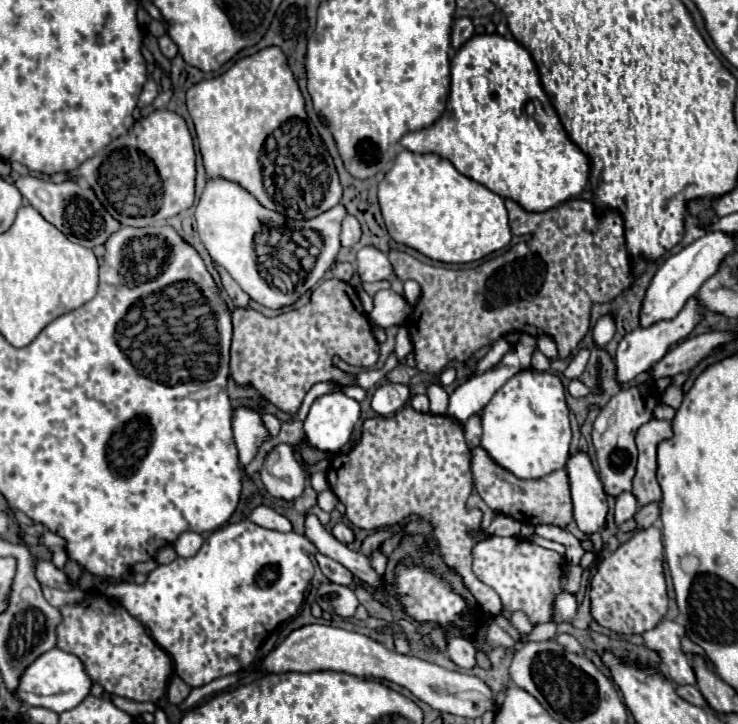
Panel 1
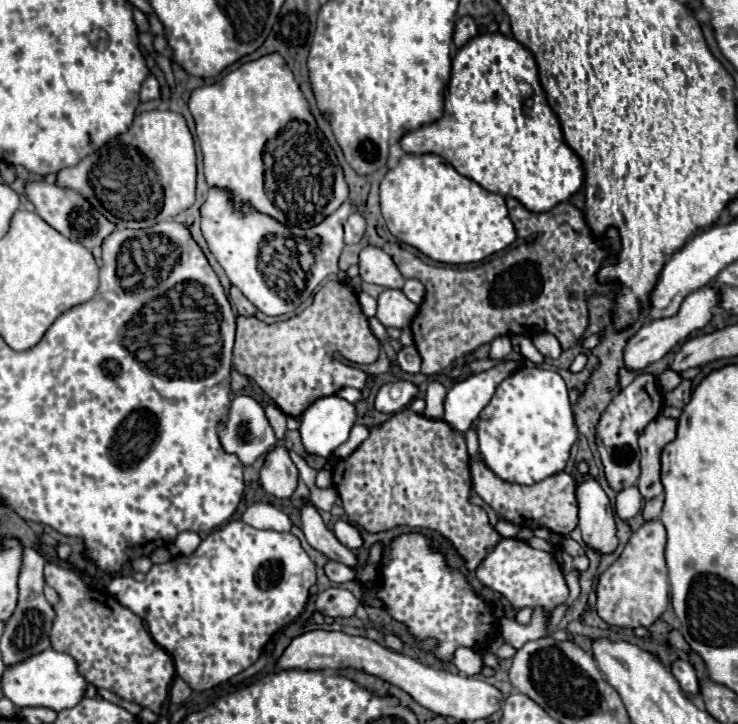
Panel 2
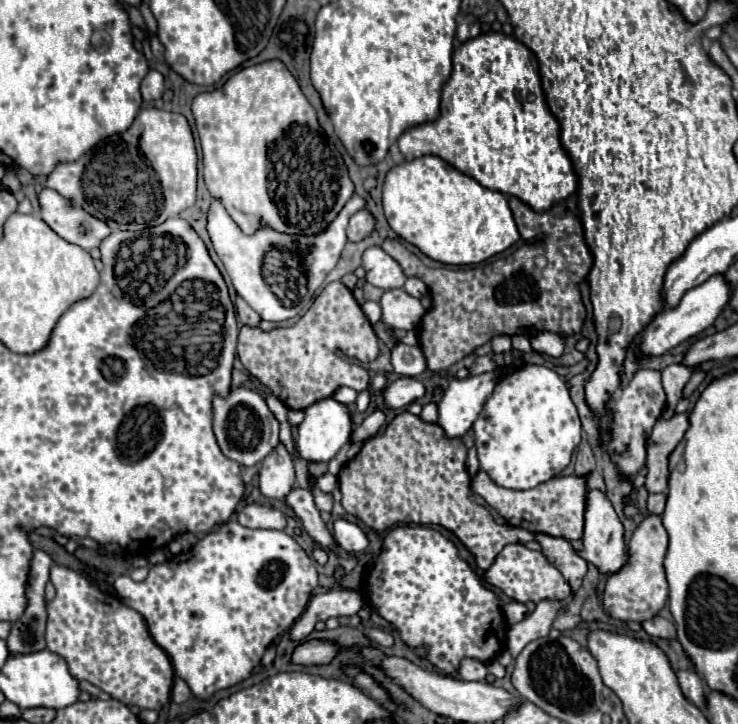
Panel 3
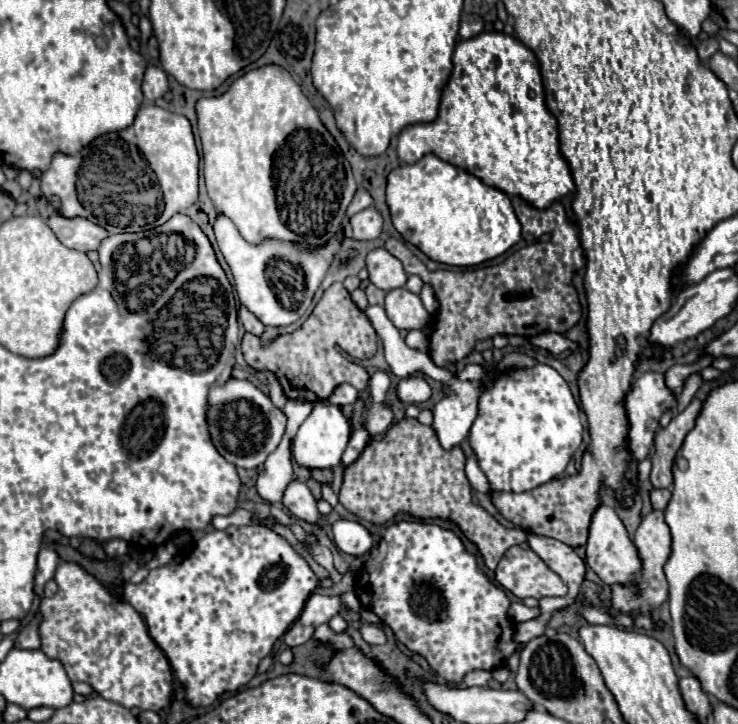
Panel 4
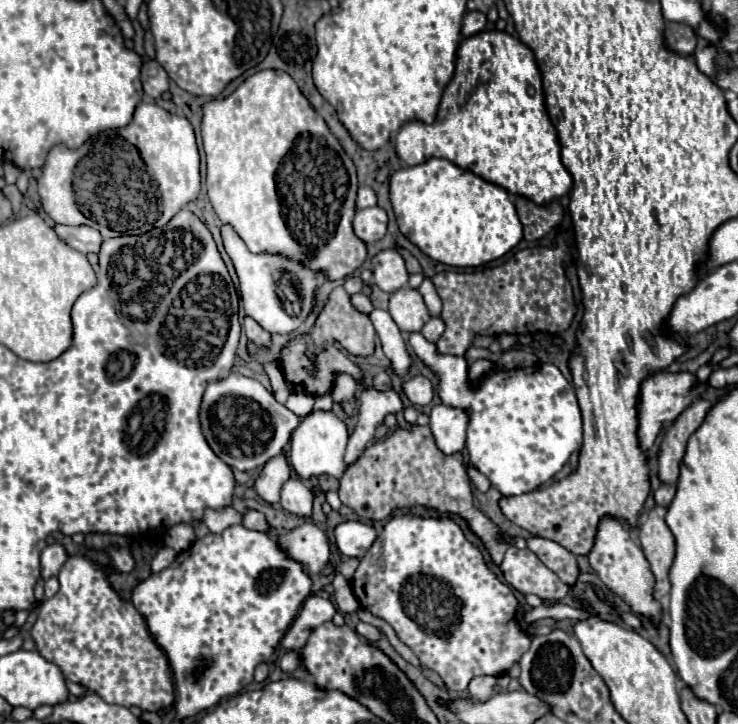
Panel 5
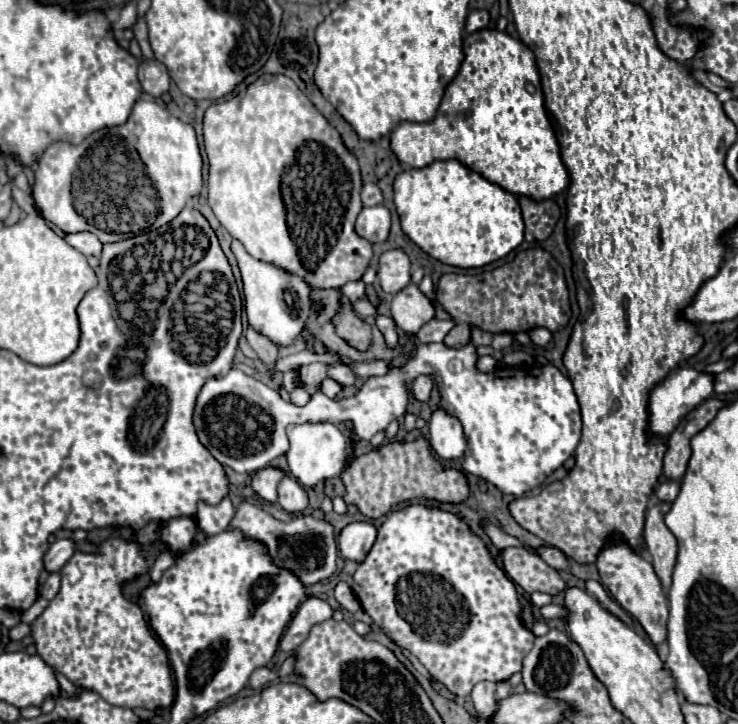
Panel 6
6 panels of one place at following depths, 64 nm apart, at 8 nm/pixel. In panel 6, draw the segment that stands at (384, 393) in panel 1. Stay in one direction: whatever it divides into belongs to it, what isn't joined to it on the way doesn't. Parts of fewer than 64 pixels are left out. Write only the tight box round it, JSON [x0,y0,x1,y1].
[412,376,432,402]

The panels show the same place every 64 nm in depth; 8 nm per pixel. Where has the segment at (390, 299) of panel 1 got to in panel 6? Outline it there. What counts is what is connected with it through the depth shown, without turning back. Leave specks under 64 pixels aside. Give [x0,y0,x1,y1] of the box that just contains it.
[392,284,434,334]

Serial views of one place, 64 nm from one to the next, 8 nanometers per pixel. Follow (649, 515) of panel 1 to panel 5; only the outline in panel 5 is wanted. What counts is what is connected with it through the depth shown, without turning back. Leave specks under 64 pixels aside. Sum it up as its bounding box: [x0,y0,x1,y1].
[654,486,676,506]

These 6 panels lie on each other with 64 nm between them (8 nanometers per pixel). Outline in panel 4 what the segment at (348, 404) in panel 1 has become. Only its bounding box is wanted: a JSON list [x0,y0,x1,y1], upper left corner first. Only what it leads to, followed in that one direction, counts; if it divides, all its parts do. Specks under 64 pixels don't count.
[292,400,350,490]

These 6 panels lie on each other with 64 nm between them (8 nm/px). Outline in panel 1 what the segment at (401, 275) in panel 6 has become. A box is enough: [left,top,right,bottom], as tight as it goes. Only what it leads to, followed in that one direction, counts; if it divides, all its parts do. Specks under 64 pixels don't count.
[358,246,396,282]

